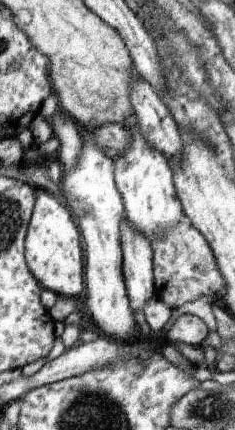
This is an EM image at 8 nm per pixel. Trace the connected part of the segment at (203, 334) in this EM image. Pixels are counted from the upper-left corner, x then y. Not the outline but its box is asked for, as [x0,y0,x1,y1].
[166,314,209,347]

